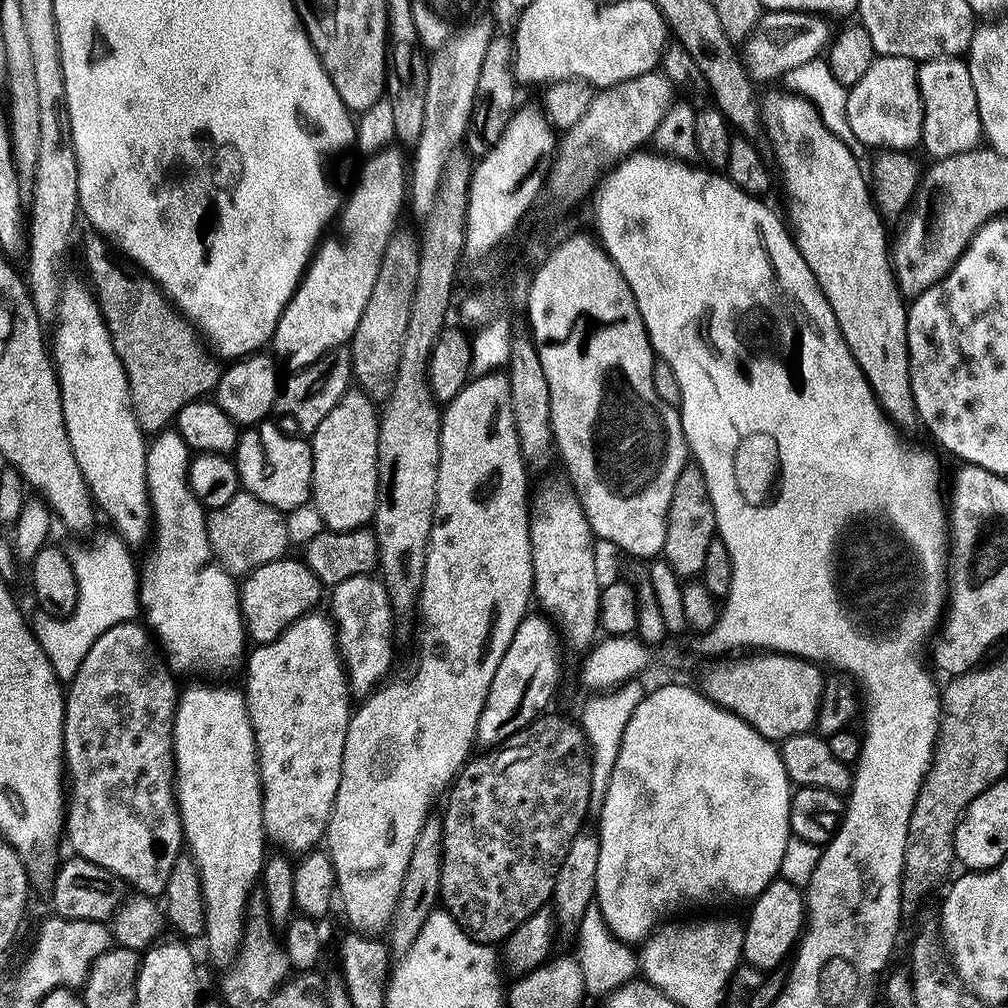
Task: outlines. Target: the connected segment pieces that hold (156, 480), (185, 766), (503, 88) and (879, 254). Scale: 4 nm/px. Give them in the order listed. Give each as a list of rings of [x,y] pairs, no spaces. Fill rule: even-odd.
[[[165,430],[147,445],[148,450],[148,499],[152,506],[152,549],[138,572],[139,607],[147,627],[158,637],[158,644],[165,653],[169,668],[180,672],[224,672],[245,655],[246,629],[240,615],[240,589],[237,577],[221,566],[204,568],[213,563],[214,557],[208,541],[206,509],[197,500],[188,484],[190,449],[175,430]]]
[[[196,684],[179,693],[176,701],[176,717],[172,727],[172,754],[174,757],[174,791],[176,793],[176,806],[180,809],[180,827],[183,839],[186,841],[187,851],[196,868],[200,872],[200,885],[204,895],[204,934],[203,939],[208,940],[208,952],[216,964],[228,966],[235,961],[236,952],[240,949],[240,939],[244,933],[244,908],[248,904],[248,895],[257,887],[260,872],[264,869],[266,851],[266,837],[264,834],[264,819],[262,818],[262,794],[260,789],[260,762],[256,758],[256,732],[252,728],[252,719],[248,713],[248,701],[245,693],[236,688],[223,688],[220,684]]]
[[[499,34],[493,35],[486,46],[486,54],[482,61],[482,72],[478,79],[478,88],[476,104],[473,106],[471,127],[467,131],[466,148],[468,146],[473,157],[481,158],[492,147],[499,142],[510,122],[513,114],[516,113],[518,101],[516,101],[516,88],[518,81],[514,61],[516,58],[516,49],[513,41],[508,40]]]
[[[780,90],[773,105],[762,110],[762,128],[766,138],[768,134],[768,140],[772,143],[779,179],[780,176],[784,179],[784,188],[792,199],[788,204],[788,212],[792,215],[794,241],[802,258],[806,258],[806,266],[810,266],[822,294],[826,294],[830,310],[834,310],[838,330],[842,330],[846,346],[850,346],[854,362],[858,362],[866,382],[876,395],[876,403],[893,424],[903,426],[911,420],[915,421],[917,415],[910,390],[910,358],[906,342],[909,305],[896,284],[890,236],[884,233],[885,221],[874,203],[865,169],[864,172],[860,169],[850,145],[839,140],[827,128],[816,105],[803,96]]]

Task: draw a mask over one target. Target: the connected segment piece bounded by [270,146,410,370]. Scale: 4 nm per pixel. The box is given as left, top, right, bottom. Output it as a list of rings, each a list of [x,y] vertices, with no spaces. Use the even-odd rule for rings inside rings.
[[[389,146],[365,159],[368,161],[365,162],[364,169],[356,180],[356,189],[353,190],[349,200],[347,197],[339,213],[338,223],[335,225],[336,233],[332,237],[329,235],[317,247],[299,288],[292,295],[292,301],[284,308],[284,313],[280,316],[278,326],[272,335],[270,348],[273,348],[271,351],[275,359],[285,369],[286,367],[288,370],[309,368],[329,352],[335,352],[337,348],[347,345],[358,328],[363,312],[371,302],[387,246],[398,232],[396,223],[404,212],[404,199],[406,202],[410,196],[410,164],[406,156],[404,160],[403,154],[399,151],[404,153],[399,147]]]

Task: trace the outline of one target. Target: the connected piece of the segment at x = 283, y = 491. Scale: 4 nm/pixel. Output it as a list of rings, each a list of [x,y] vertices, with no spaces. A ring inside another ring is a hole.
[[[261,422],[241,431],[236,444],[234,463],[243,491],[283,514],[291,514],[310,500],[312,486],[312,445],[299,435],[287,436],[272,422]],[[297,436],[297,437],[296,437]],[[304,439],[304,440],[299,440]]]

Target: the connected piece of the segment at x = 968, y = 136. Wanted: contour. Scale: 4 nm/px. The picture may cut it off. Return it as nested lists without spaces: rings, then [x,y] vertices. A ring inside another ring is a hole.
[[[940,56],[936,59],[925,60],[919,65],[920,101],[924,103],[924,126],[920,135],[922,148],[932,155],[932,158],[941,160],[954,154],[969,152],[981,147],[984,127],[980,121],[978,98],[974,94],[974,82],[970,82],[970,70],[967,59],[959,56]]]

